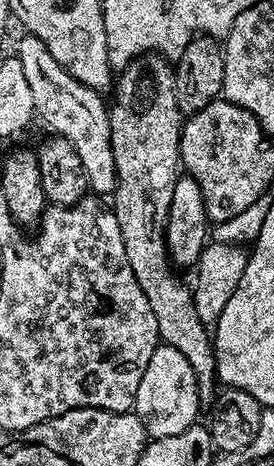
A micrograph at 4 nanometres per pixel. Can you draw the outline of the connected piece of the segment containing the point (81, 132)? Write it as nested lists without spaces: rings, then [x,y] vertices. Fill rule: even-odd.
[[[25,34],[19,40],[18,58],[22,73],[26,73],[26,82],[30,84],[30,94],[34,96],[34,109],[39,118],[44,118],[53,128],[55,134],[61,135],[66,141],[78,149],[78,157],[82,157],[82,169],[88,178],[88,186],[97,196],[111,196],[116,189],[116,166],[114,165],[114,149],[112,134],[108,120],[109,104],[99,91],[82,85],[38,41],[38,37]]]

